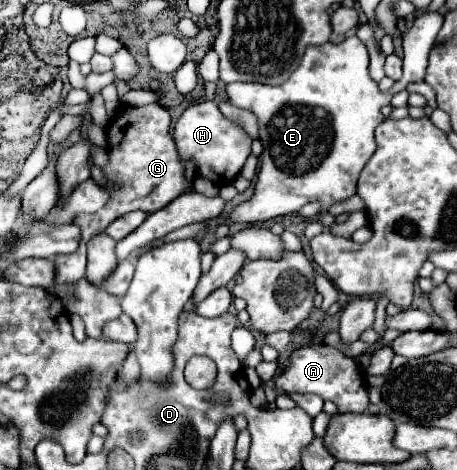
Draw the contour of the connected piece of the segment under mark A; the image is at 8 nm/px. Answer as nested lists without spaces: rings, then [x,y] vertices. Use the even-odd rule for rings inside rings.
[[[313,342],[303,348],[297,348],[291,354],[289,366],[279,372],[275,378],[275,388],[283,392],[297,392],[297,394],[317,394],[323,400],[331,400],[337,404],[339,412],[355,412],[363,414],[369,408],[367,398],[367,384],[365,374],[357,366],[357,362],[343,352],[339,352],[333,346],[327,346],[323,342]]]

